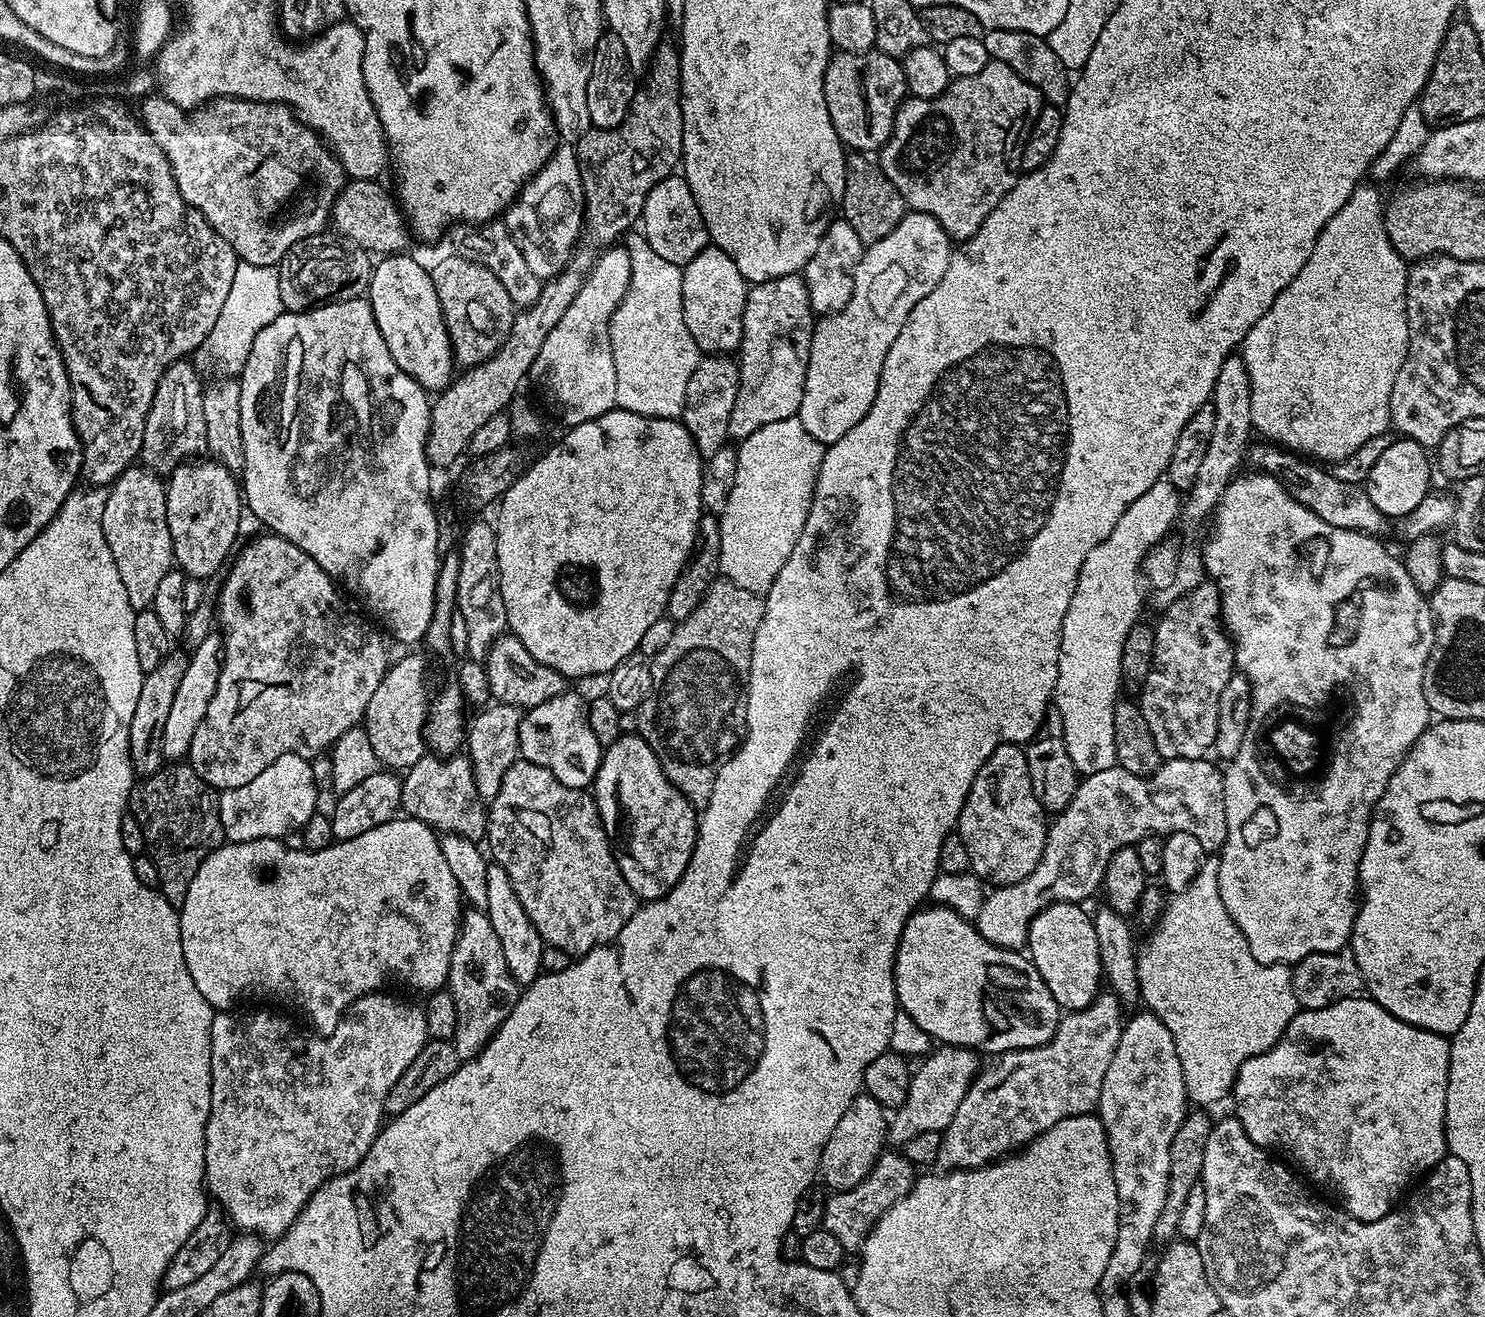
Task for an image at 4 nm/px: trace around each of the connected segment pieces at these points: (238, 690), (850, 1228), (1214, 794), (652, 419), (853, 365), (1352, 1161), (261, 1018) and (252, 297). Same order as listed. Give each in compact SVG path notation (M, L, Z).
M275 534L263 535L254 537L244 549L243 547L239 549L240 557L238 552L235 559L231 561L232 569L230 564L227 569L228 577L220 588L220 624L228 628L226 651L222 656L220 677L218 686L214 690L214 698L210 698L206 718L202 718L202 726L198 726L198 730L194 733L194 742L190 742L190 750L186 757L187 763L191 764L192 769L213 790L246 786L246 782L258 778L258 774L262 774L262 770L266 770L266 766L270 766L274 758L282 758L282 754L298 754L305 758L316 758L325 750L331 749L342 734L346 734L348 730L357 727L363 721L366 706L370 706L370 698L374 690L378 690L378 682L382 682L382 678L388 673L390 667L390 659L388 660L388 652L384 649L383 638L358 613L351 612L344 605L344 600L340 597L341 589L336 581L326 574L326 570L322 570L322 566L318 566L318 562L314 562L314 558L306 554L306 550L298 550L294 542Z
M884 1150L870 1172L862 1178L860 1185L854 1186L853 1189L832 1192L825 1199L822 1226L827 1232L834 1234L838 1242L842 1242L845 1253L855 1253L864 1243L870 1222L875 1221L876 1217L894 1202L901 1200L917 1179L917 1169L903 1154L896 1150Z
M1211 759L1166 760L1156 771L1145 778L1141 773L1122 767L1098 770L1098 774L1084 776L1076 785L1074 798L1063 812L1051 821L1038 866L1022 882L996 886L985 895L974 921L982 938L994 946L1023 949L1028 942L1028 931L1032 920L1049 904L1084 902L1087 896L1101 891L1104 871L1110 858L1119 848L1131 848L1139 840L1157 834L1185 831L1198 838L1205 853L1216 854L1226 842L1226 798L1224 797L1224 773L1211 764Z
M615 407L596 420L573 424L568 432L545 456L540 456L528 469L521 471L512 485L498 501L500 513L494 519L496 545L498 546L498 574L500 597L506 604L508 632L517 636L534 654L542 666L558 670L565 678L572 676L600 676L612 672L627 657L639 649L642 634L654 626L668 611L670 590L684 569L684 563L692 555L698 541L696 527L702 515L700 495L704 464L700 451L694 446L690 434L679 419L663 420L657 416L643 416Z
M905 211L902 222L878 242L867 245L856 267L852 297L840 312L824 314L815 321L810 358L798 418L822 445L838 442L850 426L858 426L878 394L882 362L894 338L898 338L910 310L946 274L953 245L946 230L930 214Z
M1357 994L1351 996L1349 1000L1339 1000L1325 1008L1309 1008L1297 1011L1296 1017L1290 1022L1290 1026L1286 1026L1282 1038L1269 1052L1263 1052L1246 1062L1242 1062L1242 1066L1236 1075L1236 1081L1232 1083L1230 1096L1231 1099L1236 1099L1235 1119L1242 1122L1244 1133L1250 1138L1250 1142L1254 1142L1265 1150L1271 1150L1273 1153L1281 1152L1281 1154L1276 1153L1281 1157L1289 1156L1289 1158L1284 1158L1291 1161L1313 1185L1321 1184L1322 1187L1329 1188L1337 1196L1335 1199L1338 1201L1339 1207L1343 1208L1345 1212L1350 1213L1362 1222L1374 1222L1385 1216L1387 1212L1393 1211L1401 1197L1421 1177L1431 1172L1434 1165L1448 1152L1448 1139L1444 1128L1448 1125L1446 1122L1446 1090L1448 1089L1449 1070L1449 1037L1440 1036L1437 1032L1402 1022L1398 1018L1394 1018L1394 1014L1390 1014L1375 1000Z
M387 991L369 992L358 998L350 1009L350 1014L338 1022L338 1026L328 1036L299 1032L290 1021L276 1012L244 1012L241 1016L232 1010L220 1010L213 1015L210 1026L210 1118L206 1122L206 1142L204 1143L204 1188L213 1201L216 1200L233 1229L241 1233L255 1233L261 1238L279 1238L296 1221L298 1214L308 1205L309 1198L327 1180L354 1170L366 1158L370 1146L380 1133L386 1113L386 1094L402 1078L402 1074L418 1058L418 1054L428 1043L428 1023L424 1008L415 1008L396 996L387 996Z
M237 263L234 282L230 285L230 295L222 306L222 314L218 314L218 322L214 322L214 330L205 338L202 353L220 371L220 374L239 374L244 371L246 358L250 358L250 350L254 338L282 311L280 303L279 271L273 266L254 266Z

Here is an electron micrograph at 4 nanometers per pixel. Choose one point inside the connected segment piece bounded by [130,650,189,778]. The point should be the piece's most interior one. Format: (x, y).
(155, 700)

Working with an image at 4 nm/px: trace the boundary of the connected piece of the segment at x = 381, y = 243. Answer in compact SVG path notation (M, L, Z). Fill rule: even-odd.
M349 179L334 202L330 224L343 239L357 244L369 254L403 253L410 237L410 225L399 203L390 195L389 189L387 192L376 180Z

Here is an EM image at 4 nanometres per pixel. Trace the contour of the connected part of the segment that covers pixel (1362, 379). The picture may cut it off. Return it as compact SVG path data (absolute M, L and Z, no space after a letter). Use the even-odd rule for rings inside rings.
M1361 182L1350 194L1350 198L1346 198L1346 206L1342 206L1342 210L1338 210L1338 214L1334 214L1334 218L1330 218L1330 222L1326 222L1326 226L1318 234L1318 238L1314 242L1314 250L1310 250L1310 258L1306 258L1306 266L1302 266L1302 270L1298 270L1298 274L1294 278L1294 282L1290 282L1290 286L1286 286L1286 290L1282 290L1282 294L1278 294L1278 298L1274 298L1274 302L1270 306L1270 310L1266 310L1266 314L1262 314L1262 318L1258 318L1258 322L1254 322L1254 326L1246 334L1242 345L1242 355L1246 362L1246 370L1250 374L1250 418L1252 419L1252 427L1257 433L1261 432L1261 437L1267 438L1269 441L1275 442L1277 445L1283 446L1285 449L1293 450L1298 454L1305 454L1307 457L1315 458L1320 462L1335 462L1346 458L1350 454L1354 454L1354 450L1358 450L1358 446L1362 446L1365 442L1370 442L1370 438L1375 436L1383 436L1390 428L1390 390L1394 390L1394 378L1398 378L1398 370L1402 370L1402 362L1408 353L1408 319L1406 318L1406 282L1408 281L1409 265L1400 257L1398 250L1394 248L1390 242L1390 238L1384 229L1384 204L1382 196L1380 200L1380 192L1376 188L1377 185L1372 182Z

